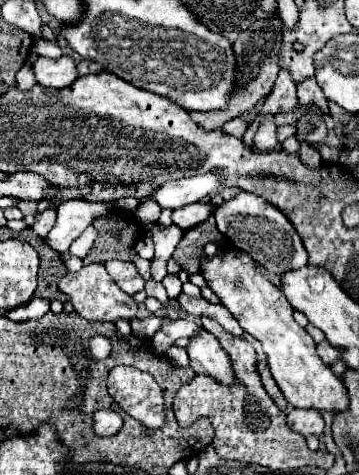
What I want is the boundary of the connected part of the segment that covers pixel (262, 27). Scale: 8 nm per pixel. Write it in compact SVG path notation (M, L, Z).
M267 16L255 20L245 32L239 34L233 48L237 54L237 92L231 100L229 108L225 110L211 110L211 112L189 112L191 120L199 124L205 130L219 130L227 120L245 116L249 110L255 108L255 104L265 98L277 80L279 72L279 52L283 46L283 22L279 16Z

